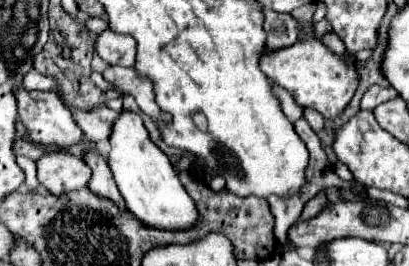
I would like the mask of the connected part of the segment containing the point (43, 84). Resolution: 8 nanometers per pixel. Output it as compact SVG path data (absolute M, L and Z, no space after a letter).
M34 68L24 76L22 84L27 91L55 90L55 79L37 72Z

